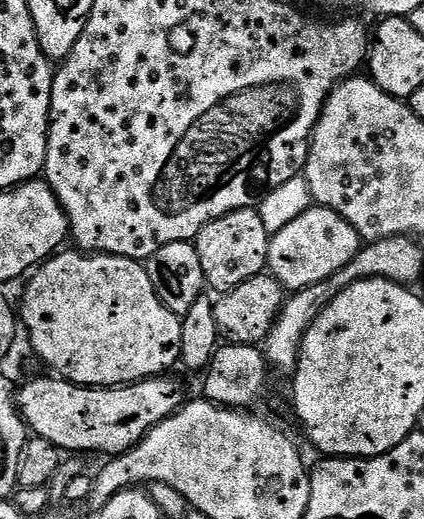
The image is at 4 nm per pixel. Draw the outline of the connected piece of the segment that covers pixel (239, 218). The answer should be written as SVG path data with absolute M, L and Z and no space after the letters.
M257 208L236 210L206 224L195 239L199 264L203 264L206 287L210 291L217 290L216 293L222 295L251 280L256 274L266 273L270 237L267 224L263 224L263 216Z

